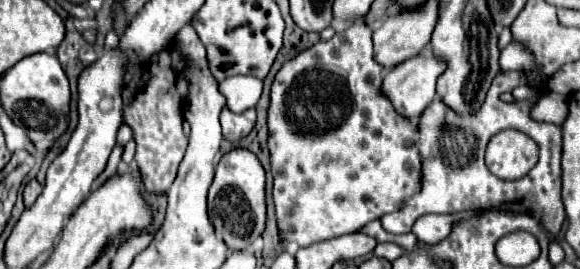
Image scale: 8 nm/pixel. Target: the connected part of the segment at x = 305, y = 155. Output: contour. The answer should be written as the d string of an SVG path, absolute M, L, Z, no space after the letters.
M355 20L345 32L337 32L331 40L319 40L315 46L299 52L291 60L287 60L277 72L271 86L271 104L267 112L267 128L269 128L269 156L271 156L271 174L273 174L273 204L277 216L277 230L281 242L287 246L295 242L297 246L311 246L315 242L325 242L331 238L339 238L345 234L359 232L365 224L373 220L381 220L385 214L393 214L401 208L403 202L411 200L421 190L421 154L419 154L419 130L417 120L405 120L393 112L393 104L381 96L381 80L385 78L385 68L373 60L373 44L371 44L371 28Z

